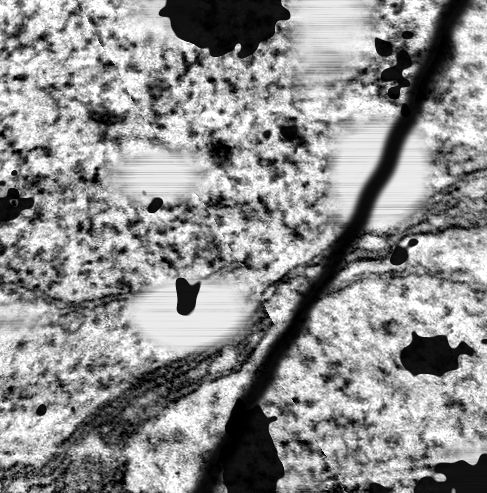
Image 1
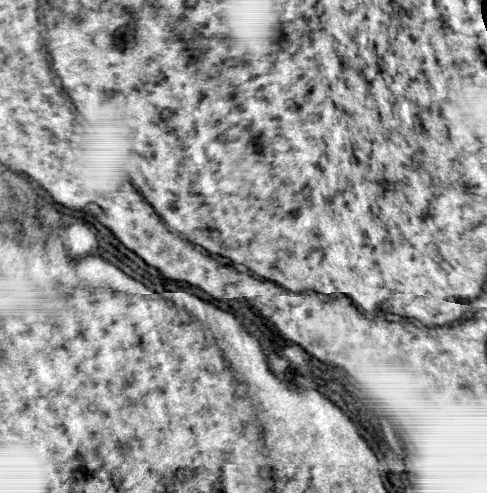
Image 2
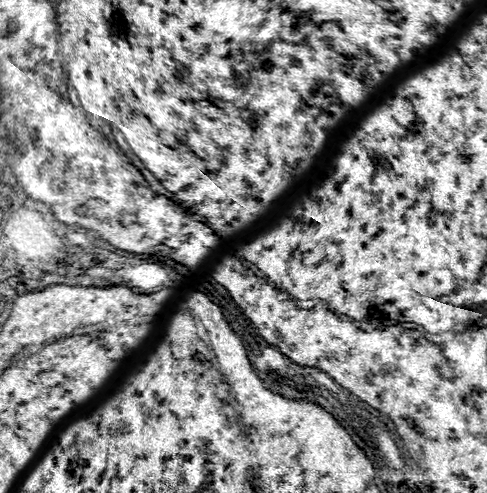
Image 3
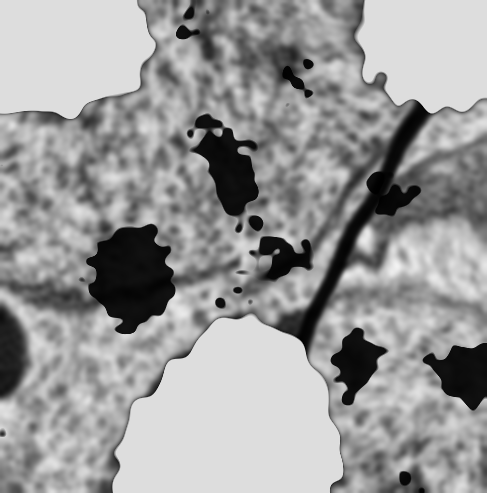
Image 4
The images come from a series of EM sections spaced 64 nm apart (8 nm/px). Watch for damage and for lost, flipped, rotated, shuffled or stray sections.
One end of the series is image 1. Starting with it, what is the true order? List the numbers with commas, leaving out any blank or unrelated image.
1, 4, 2, 3

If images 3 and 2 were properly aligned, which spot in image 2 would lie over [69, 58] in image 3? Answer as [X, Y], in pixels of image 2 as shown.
[62, 77]

